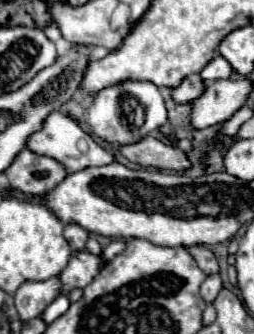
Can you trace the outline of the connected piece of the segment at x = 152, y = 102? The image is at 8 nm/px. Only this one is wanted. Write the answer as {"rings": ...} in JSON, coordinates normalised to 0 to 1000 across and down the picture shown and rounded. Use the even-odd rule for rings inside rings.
{"rings":[[[484,243],[390,272],[350,320],[343,356],[358,398],[398,410],[445,440],[484,440],[555,422],[594,392],[657,368],[657,326],[634,290],[634,272],[587,243]]]}

